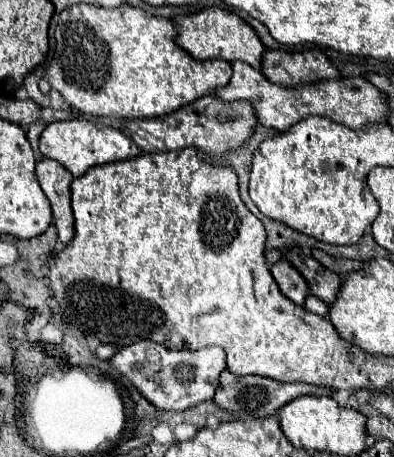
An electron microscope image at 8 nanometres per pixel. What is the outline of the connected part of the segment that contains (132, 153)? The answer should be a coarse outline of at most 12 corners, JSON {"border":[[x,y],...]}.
{"border":[[97,119],[49,123],[43,157],[81,177],[97,165],[141,155]]}

